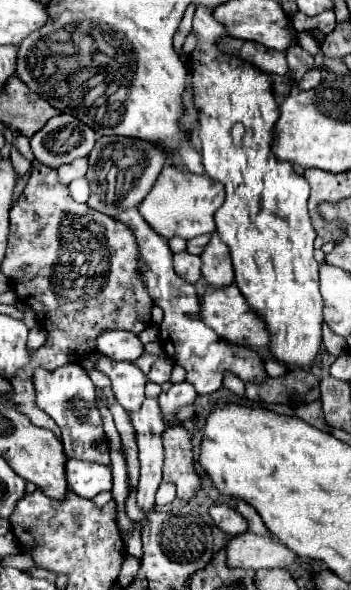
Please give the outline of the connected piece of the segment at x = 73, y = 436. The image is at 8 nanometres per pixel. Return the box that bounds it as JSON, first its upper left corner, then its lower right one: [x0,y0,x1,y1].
[34,365,110,465]

